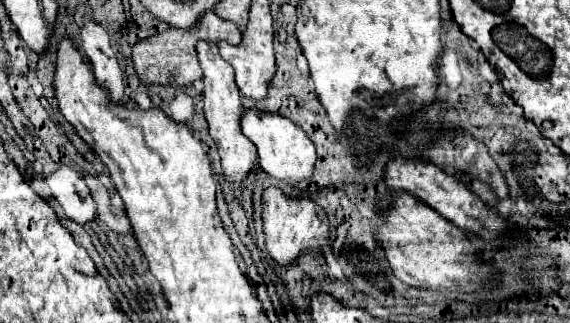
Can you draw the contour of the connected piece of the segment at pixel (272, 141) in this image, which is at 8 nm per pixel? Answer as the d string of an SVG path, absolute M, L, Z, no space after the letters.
M249 108L241 116L241 128L243 128L243 134L255 144L259 152L259 166L267 174L285 182L301 182L313 174L313 166L317 160L315 146L307 138L307 134L287 116L279 112L265 112L265 110Z

